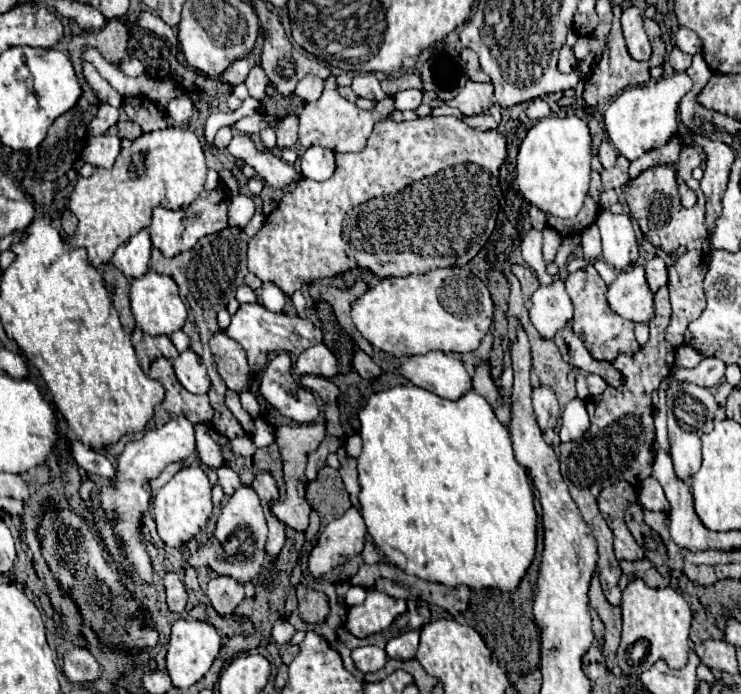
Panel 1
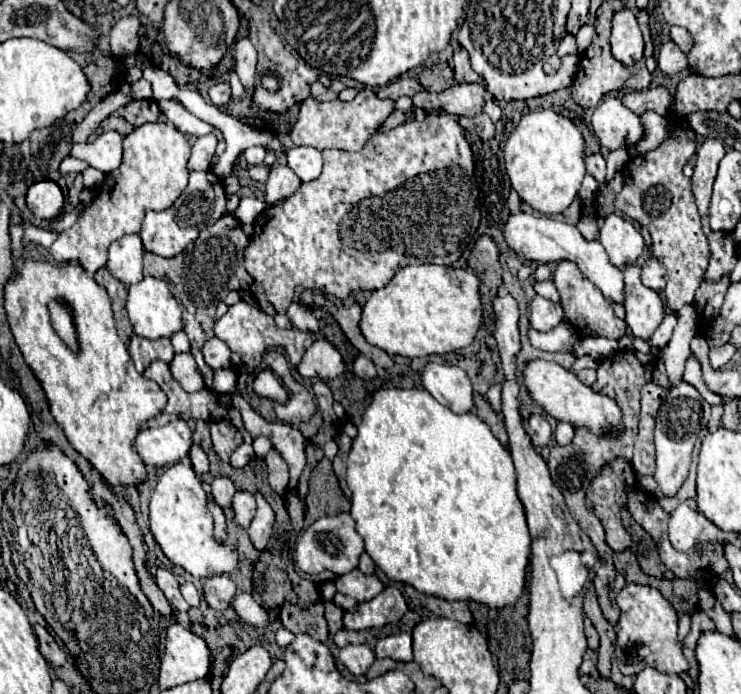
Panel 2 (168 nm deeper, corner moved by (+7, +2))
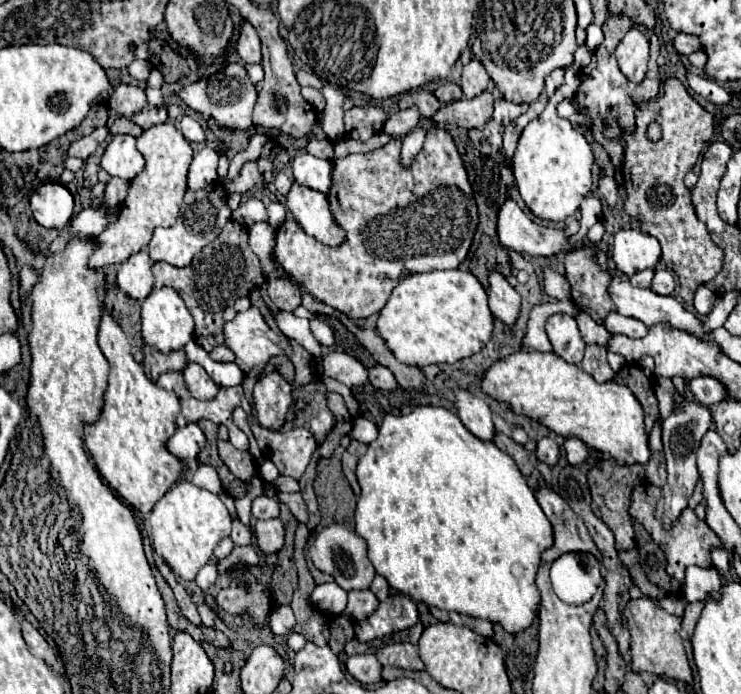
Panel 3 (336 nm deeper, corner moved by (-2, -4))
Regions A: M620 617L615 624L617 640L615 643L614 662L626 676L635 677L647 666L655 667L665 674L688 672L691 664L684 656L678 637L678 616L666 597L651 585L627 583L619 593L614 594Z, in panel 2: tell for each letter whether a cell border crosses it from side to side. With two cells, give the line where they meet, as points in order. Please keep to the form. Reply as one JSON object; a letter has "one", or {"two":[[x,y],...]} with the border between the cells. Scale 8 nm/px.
{"A":"one"}

